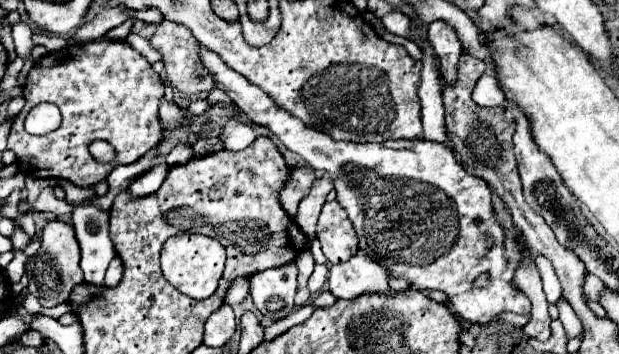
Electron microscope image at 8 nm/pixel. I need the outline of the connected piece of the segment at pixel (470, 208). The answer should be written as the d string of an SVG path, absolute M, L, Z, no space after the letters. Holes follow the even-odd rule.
M201 45L201 61L207 65L207 69L213 73L219 89L227 91L235 105L253 121L255 125L267 127L289 151L301 155L313 169L321 169L331 173L331 179L335 181L337 189L337 201L347 209L349 219L359 235L359 249L367 251L371 247L371 255L381 261L389 275L409 279L413 287L419 291L439 289L449 295L449 301L453 305L453 311L461 315L463 319L485 325L489 323L497 313L511 311L519 315L527 315L531 311L531 301L527 301L527 295L513 289L511 283L501 279L501 273L509 267L509 261L505 259L505 233L497 225L493 207L491 207L491 189L479 177L473 177L465 173L465 169L457 163L451 149L447 149L443 143L433 141L385 141L385 143L347 143L347 141L333 141L327 133L307 127L303 121L275 105L275 101L257 85L251 85L243 75L229 69L221 57L217 57L213 51ZM487 237L493 239L491 245L487 245ZM481 273L489 273L489 287L479 289L475 287L475 279Z

